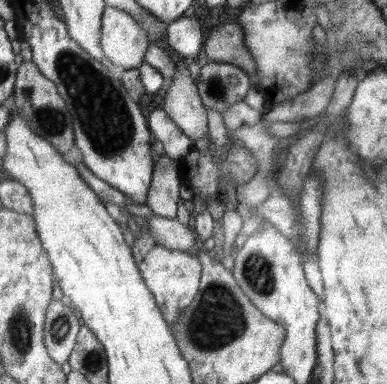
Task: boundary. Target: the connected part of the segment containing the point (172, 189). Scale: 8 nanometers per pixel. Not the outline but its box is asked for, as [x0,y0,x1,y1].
[145,154,183,219]

